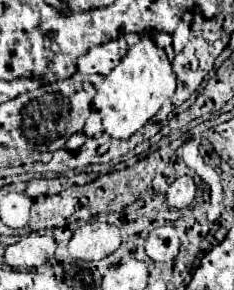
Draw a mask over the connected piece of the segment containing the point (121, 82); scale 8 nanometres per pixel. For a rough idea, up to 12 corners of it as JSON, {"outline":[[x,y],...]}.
{"outline":[[142,37],[98,85],[92,109],[128,139],[174,93],[170,61]]}

